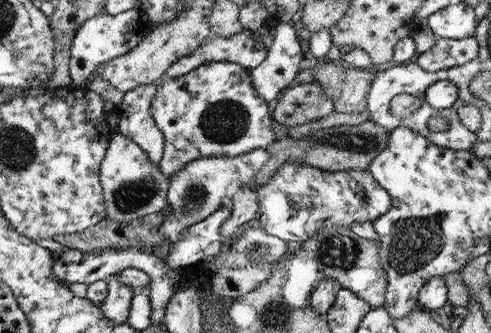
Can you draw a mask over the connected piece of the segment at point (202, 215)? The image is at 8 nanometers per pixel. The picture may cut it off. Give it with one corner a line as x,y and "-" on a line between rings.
257,148
242,156
211,156
201,157
176,173
169,181
168,207
172,209
169,219
161,225
161,234
166,237
163,243
152,249
152,254
165,258
172,251
172,245
182,238
182,233
188,227
209,217
223,203
227,202
227,189
232,181
249,184
259,170
270,160
270,153
263,148

